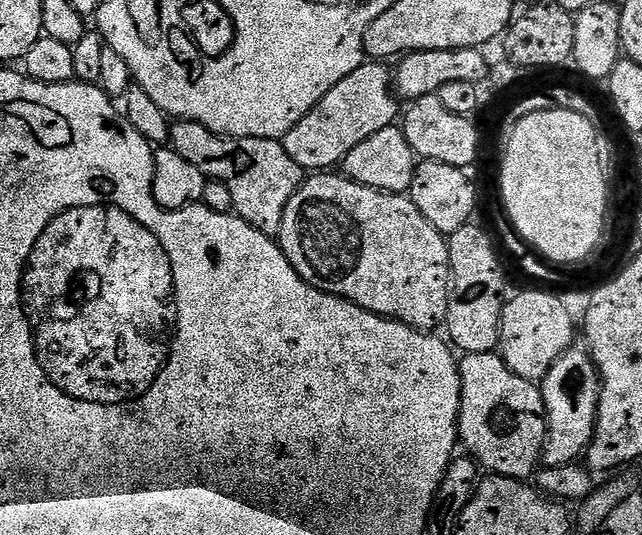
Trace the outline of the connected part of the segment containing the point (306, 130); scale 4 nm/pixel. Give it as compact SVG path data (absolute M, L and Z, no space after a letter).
M365 62L354 70L354 74L346 74L330 94L290 130L283 138L284 149L305 173L320 174L343 165L346 154L358 146L358 142L366 142L378 130L393 127L398 120L398 97L392 87L393 73L384 62Z

